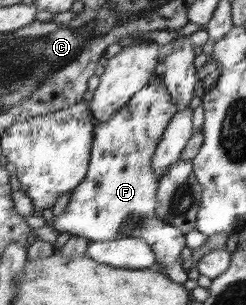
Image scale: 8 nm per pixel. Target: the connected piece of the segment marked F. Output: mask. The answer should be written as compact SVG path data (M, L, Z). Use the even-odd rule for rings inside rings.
M155 78L141 89L115 116L94 128L93 150L90 155L86 181L71 193L65 210L54 216L53 227L57 232L82 236L91 242L107 242L124 236L142 238L155 251L157 264L166 268L163 274L183 284L188 272L179 259L185 248L185 233L166 220L156 216L157 183L160 178L151 166L167 126L177 113L177 103L161 78Z

